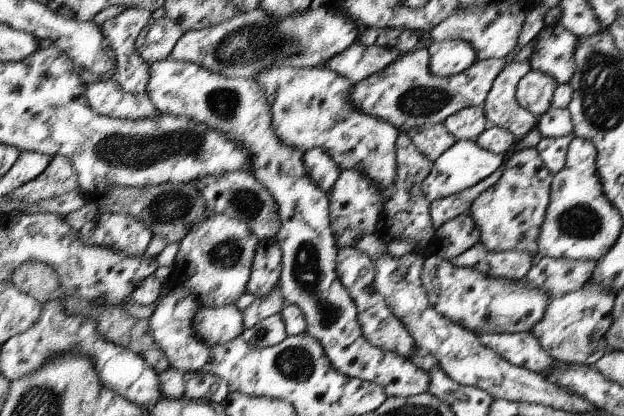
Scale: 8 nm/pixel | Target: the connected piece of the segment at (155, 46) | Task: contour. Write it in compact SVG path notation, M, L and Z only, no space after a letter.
M167 16L151 19L136 38L136 47L146 63L165 60L173 50L184 30Z

